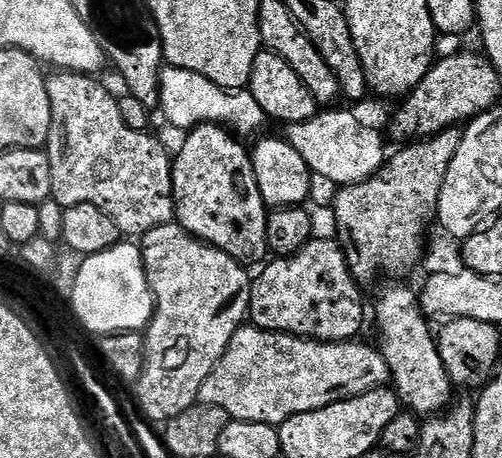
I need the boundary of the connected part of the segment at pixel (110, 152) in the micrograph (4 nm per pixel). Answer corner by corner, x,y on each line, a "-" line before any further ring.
67,70
53,71
47,77
53,117
58,121
59,131
68,140
67,168
60,172
60,184
52,184
52,188
60,188
55,203
64,208
79,204
98,206
115,220
125,237
140,238
158,226
173,223
176,215
176,197
172,187
173,161
170,152
168,156
167,150
154,137
131,128
124,121
126,112
120,107
119,99
112,97
96,80
99,79

